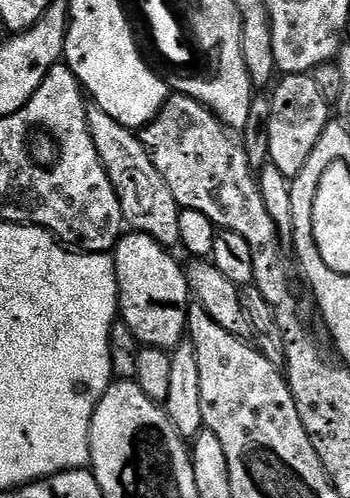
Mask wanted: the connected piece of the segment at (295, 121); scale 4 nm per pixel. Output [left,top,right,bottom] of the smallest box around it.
[268,72,330,178]

